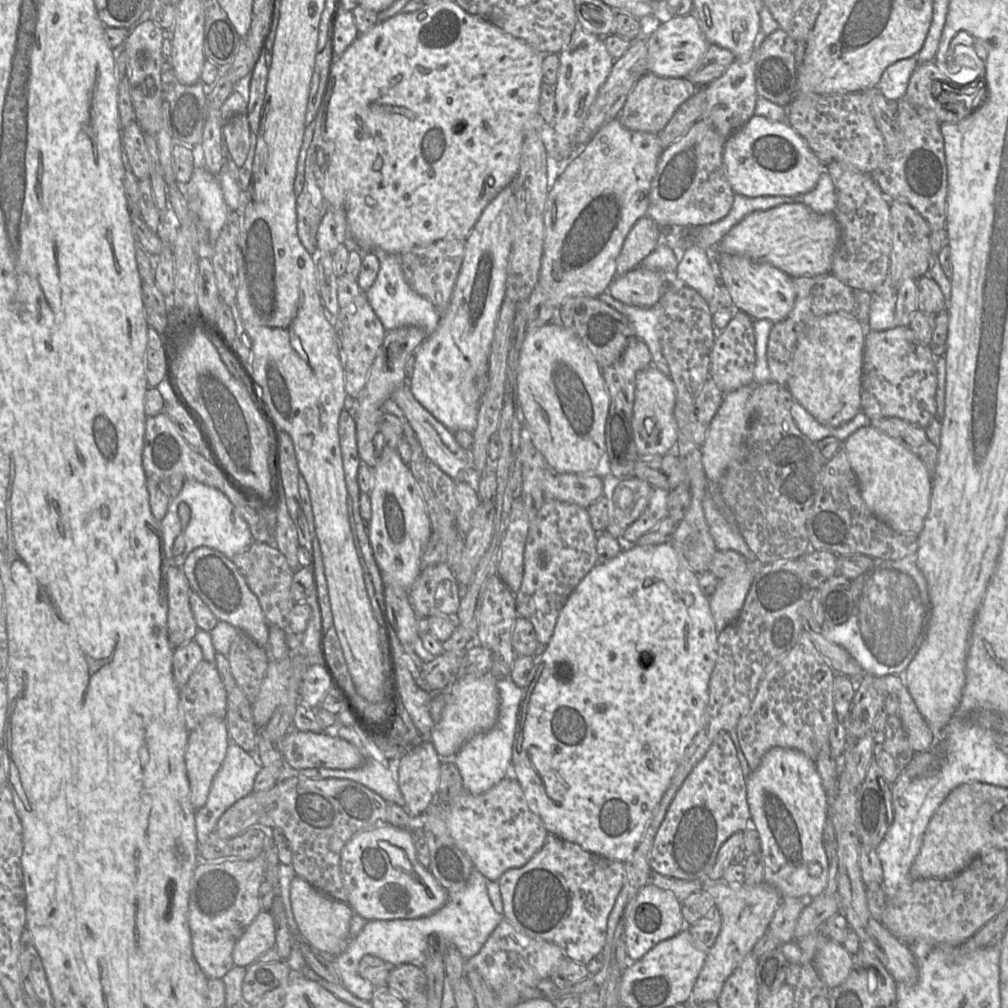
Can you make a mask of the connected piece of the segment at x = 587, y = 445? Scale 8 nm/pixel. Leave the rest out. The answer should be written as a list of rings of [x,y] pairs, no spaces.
[[[553,320],[526,332],[517,368],[517,396],[523,424],[549,468],[557,473],[594,473],[602,469],[606,455],[605,427],[610,397],[602,371],[590,351],[559,321]]]

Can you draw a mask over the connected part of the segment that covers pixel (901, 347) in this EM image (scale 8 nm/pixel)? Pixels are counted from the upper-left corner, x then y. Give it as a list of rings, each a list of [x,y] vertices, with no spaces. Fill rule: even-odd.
[[[909,326],[870,331],[865,336],[861,375],[861,411],[871,419],[897,417],[925,427],[936,417],[937,369],[929,345],[921,343]]]

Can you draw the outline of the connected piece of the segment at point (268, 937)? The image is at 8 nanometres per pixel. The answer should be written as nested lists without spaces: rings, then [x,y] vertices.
[[[262,910],[235,944],[232,954],[234,965],[248,967],[275,945],[273,916],[269,911]]]

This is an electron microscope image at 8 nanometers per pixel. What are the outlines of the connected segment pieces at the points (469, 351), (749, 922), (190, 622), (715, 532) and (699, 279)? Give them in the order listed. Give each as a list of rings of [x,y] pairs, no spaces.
[[[511,185],[503,188],[486,206],[465,240],[465,252],[450,305],[436,330],[415,350],[412,377],[407,381],[414,397],[438,421],[452,432],[466,430],[474,433],[480,403],[467,403],[460,391],[465,373],[488,373],[491,345],[496,322],[505,298],[508,261],[511,251],[511,216],[513,193]]]
[[[651,872],[649,883],[660,889],[673,892],[679,901],[700,891],[706,891],[714,898],[715,907],[721,914],[722,925],[715,943],[707,952],[704,965],[694,984],[691,998],[698,1004],[717,1001],[725,981],[741,964],[746,955],[752,952],[756,942],[766,933],[783,896],[774,886],[764,881],[747,886],[743,883],[729,883],[723,879],[686,881]]]
[[[170,566],[167,571],[167,628],[168,639],[173,648],[189,643],[198,631],[189,603],[191,592],[183,569]]]
[[[706,495],[703,500],[704,516],[718,551],[735,551],[747,561],[756,560],[756,556],[748,548],[738,525],[729,524],[716,508],[711,497]]]
[[[688,245],[679,253],[679,264],[672,278],[671,286],[683,284],[696,290],[709,306],[713,315],[713,321],[725,328],[736,309],[726,291],[718,279],[715,256],[711,251],[705,251],[696,245]]]

